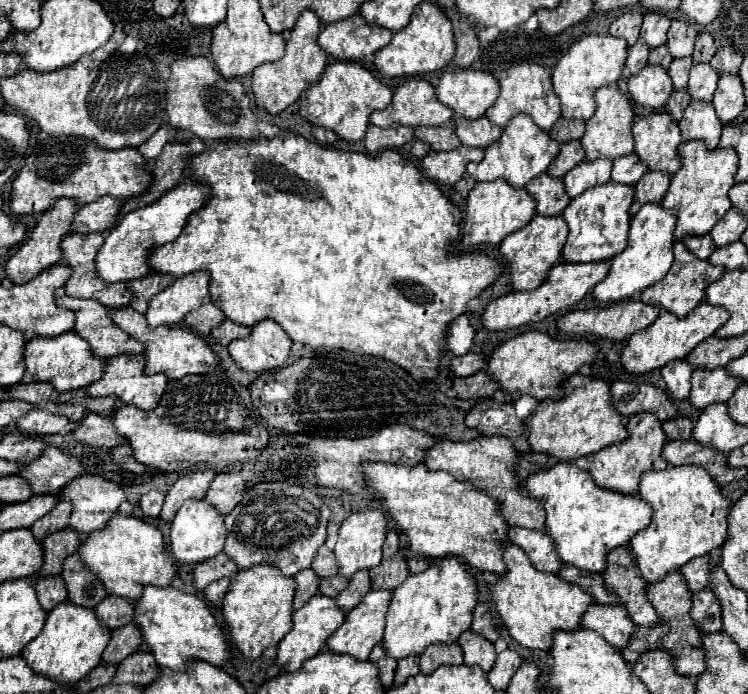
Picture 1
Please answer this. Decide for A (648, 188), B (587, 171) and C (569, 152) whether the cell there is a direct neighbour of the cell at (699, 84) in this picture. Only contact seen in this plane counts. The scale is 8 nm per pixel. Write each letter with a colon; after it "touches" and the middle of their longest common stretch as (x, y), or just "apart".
A: apart
B: apart
C: apart

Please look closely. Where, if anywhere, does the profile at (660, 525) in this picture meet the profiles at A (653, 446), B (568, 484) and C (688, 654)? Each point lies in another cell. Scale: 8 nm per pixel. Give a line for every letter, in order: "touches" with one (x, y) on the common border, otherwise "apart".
A: touches (644, 472)
B: touches (649, 519)
C: touches (663, 577)

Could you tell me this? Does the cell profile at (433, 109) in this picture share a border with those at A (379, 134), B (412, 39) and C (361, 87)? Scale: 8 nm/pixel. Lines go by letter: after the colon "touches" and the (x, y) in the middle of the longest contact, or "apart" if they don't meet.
A: touches (391, 126)
B: touches (413, 76)
C: touches (380, 109)

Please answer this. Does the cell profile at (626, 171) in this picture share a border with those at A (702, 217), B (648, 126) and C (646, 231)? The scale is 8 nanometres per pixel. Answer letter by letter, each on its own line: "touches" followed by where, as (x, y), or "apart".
A: apart
B: touches (641, 160)
C: apart

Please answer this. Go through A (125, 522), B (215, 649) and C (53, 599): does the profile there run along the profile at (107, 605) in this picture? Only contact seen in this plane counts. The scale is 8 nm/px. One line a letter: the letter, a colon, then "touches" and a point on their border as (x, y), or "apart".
A: touches (120, 596)
B: touches (132, 610)
C: apart

